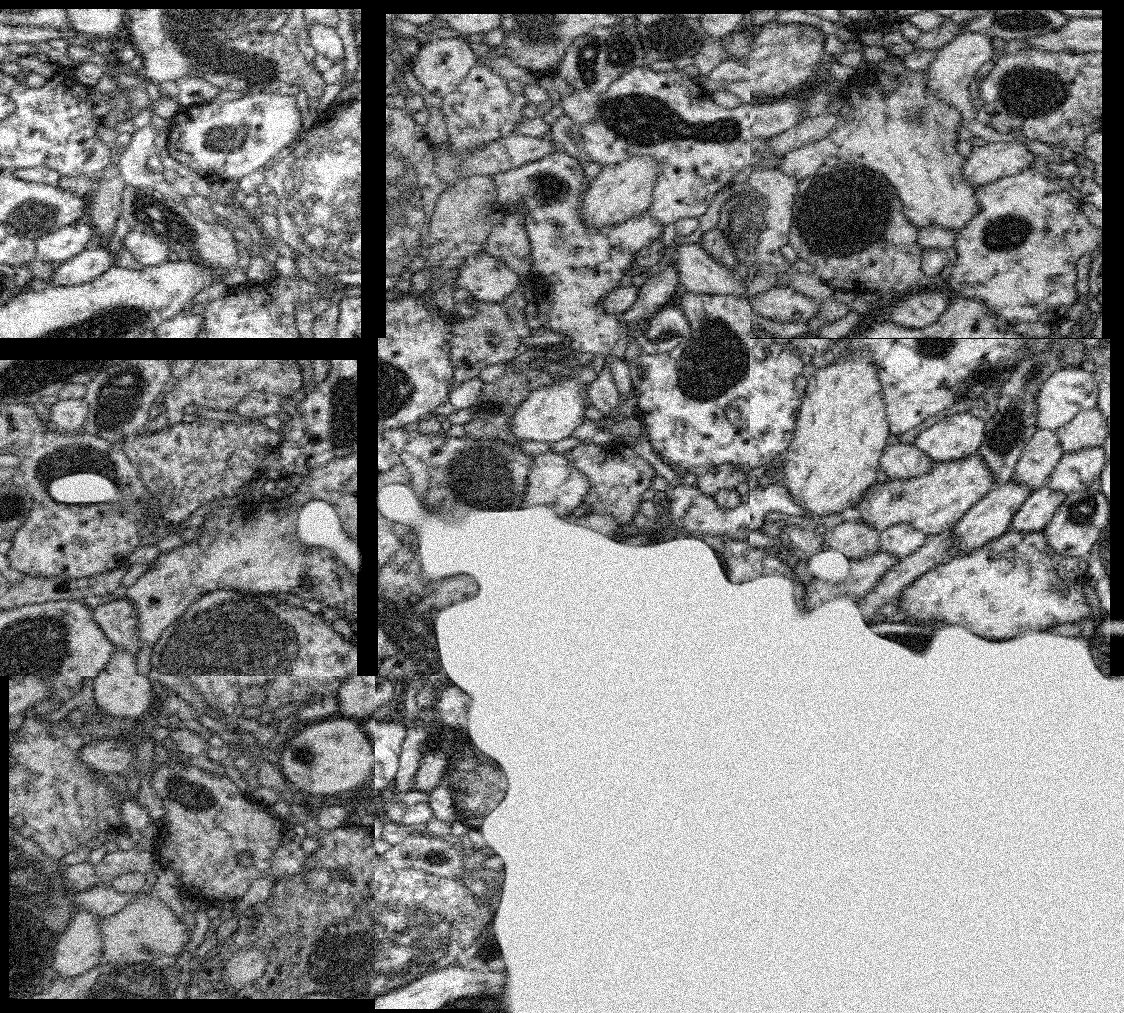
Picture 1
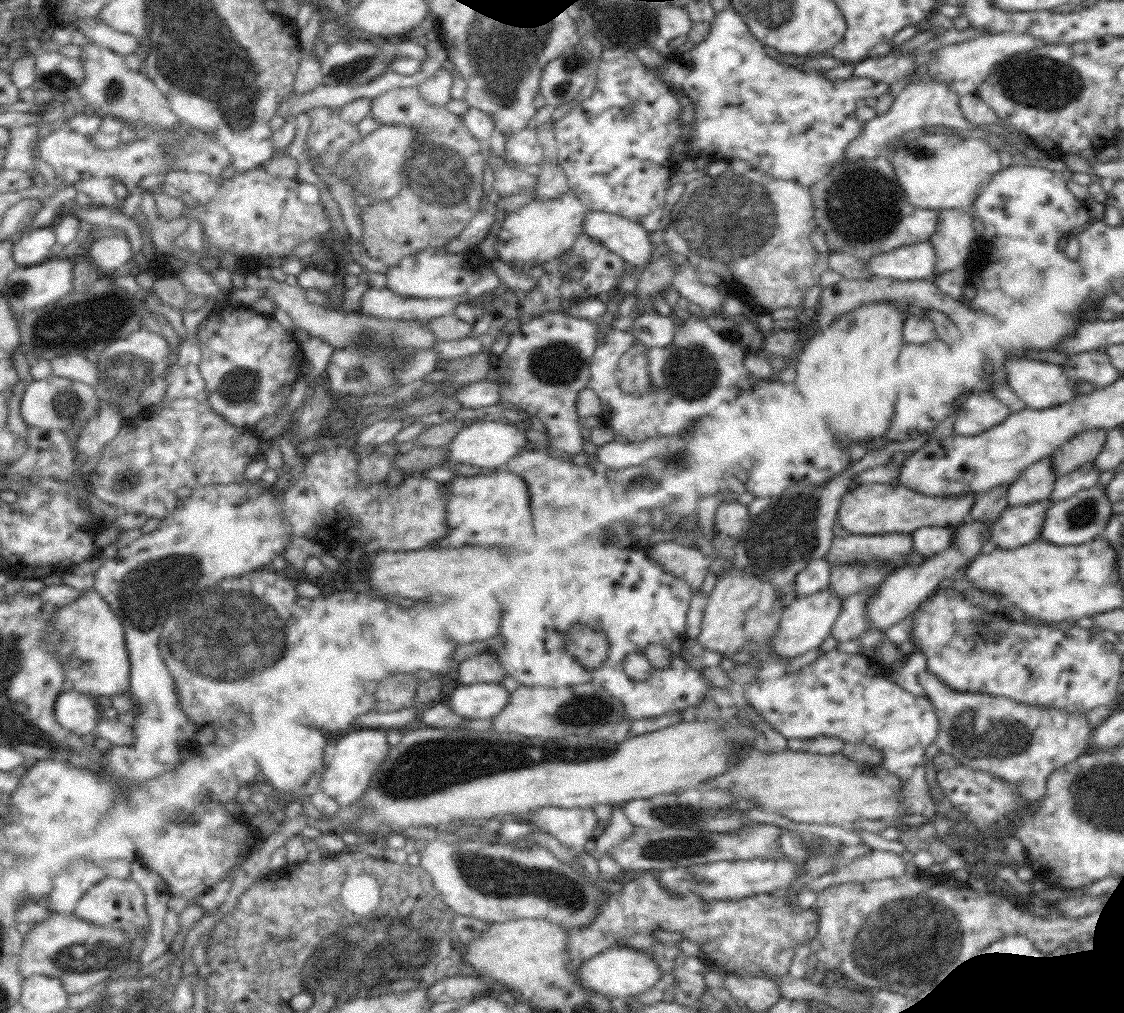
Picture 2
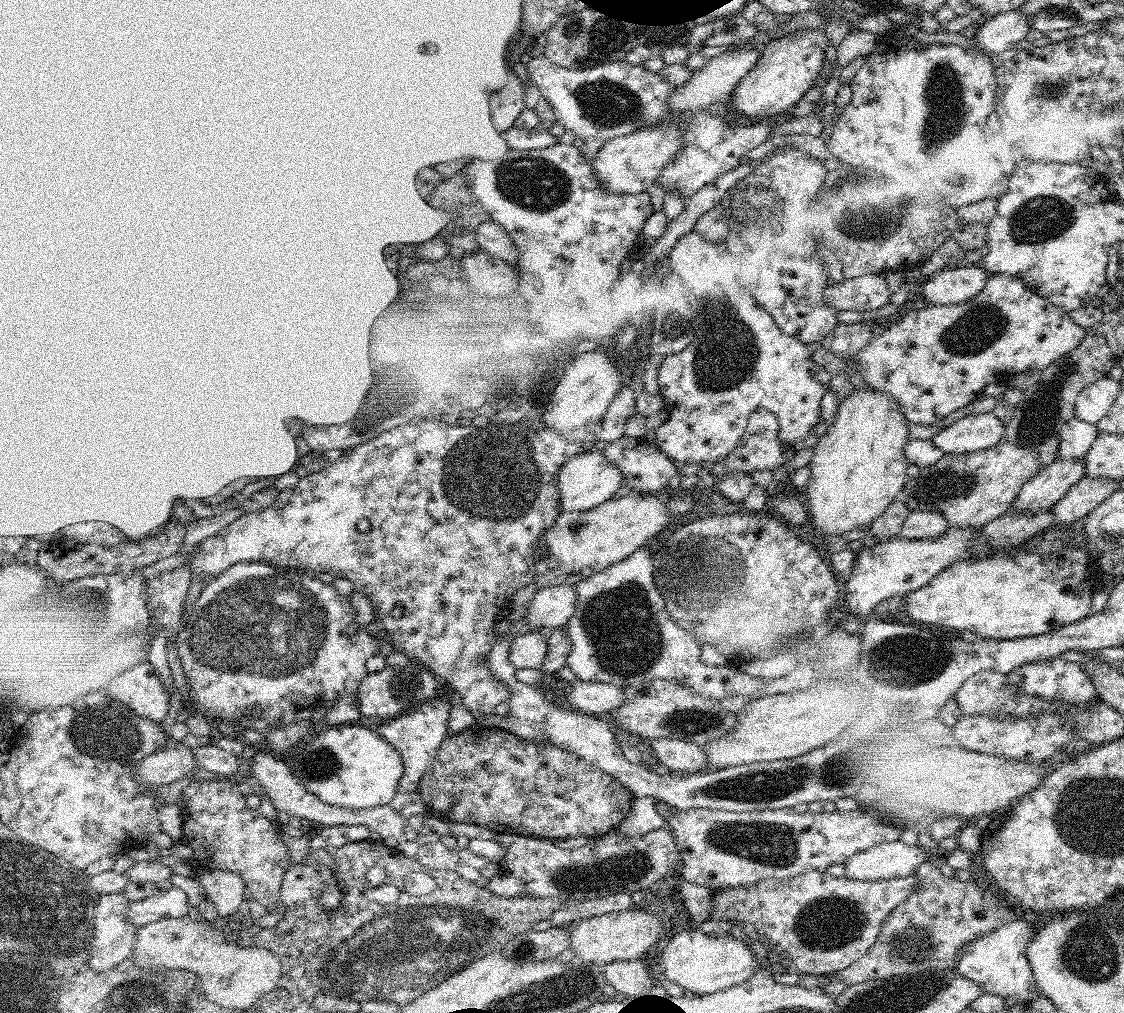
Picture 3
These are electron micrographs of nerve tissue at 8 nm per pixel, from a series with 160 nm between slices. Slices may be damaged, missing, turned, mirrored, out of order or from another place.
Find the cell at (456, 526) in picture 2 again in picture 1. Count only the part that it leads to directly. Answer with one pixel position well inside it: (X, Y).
(555, 488)

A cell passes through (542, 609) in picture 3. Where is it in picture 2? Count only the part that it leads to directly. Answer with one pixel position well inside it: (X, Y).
(478, 619)

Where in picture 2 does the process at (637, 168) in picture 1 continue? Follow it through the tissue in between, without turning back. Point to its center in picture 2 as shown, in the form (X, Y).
(545, 229)

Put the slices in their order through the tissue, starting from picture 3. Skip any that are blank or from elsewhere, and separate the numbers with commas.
3, 1, 2

